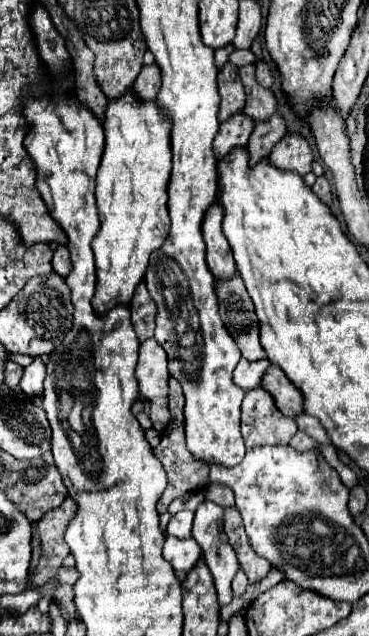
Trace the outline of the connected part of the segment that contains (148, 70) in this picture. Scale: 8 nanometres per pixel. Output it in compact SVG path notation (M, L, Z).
M154 62L154 64L142 66L142 70L134 82L134 90L138 92L138 98L154 100L160 86L162 86L162 72L158 70L158 64Z

